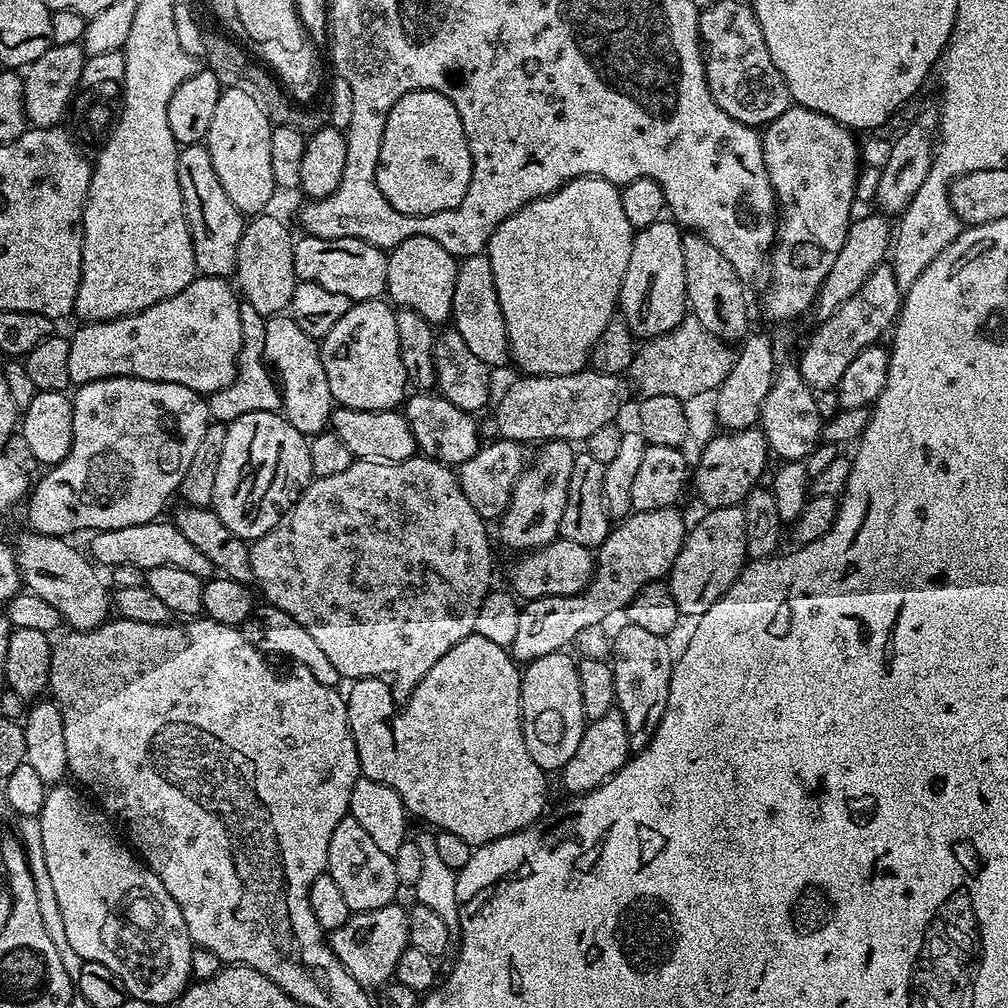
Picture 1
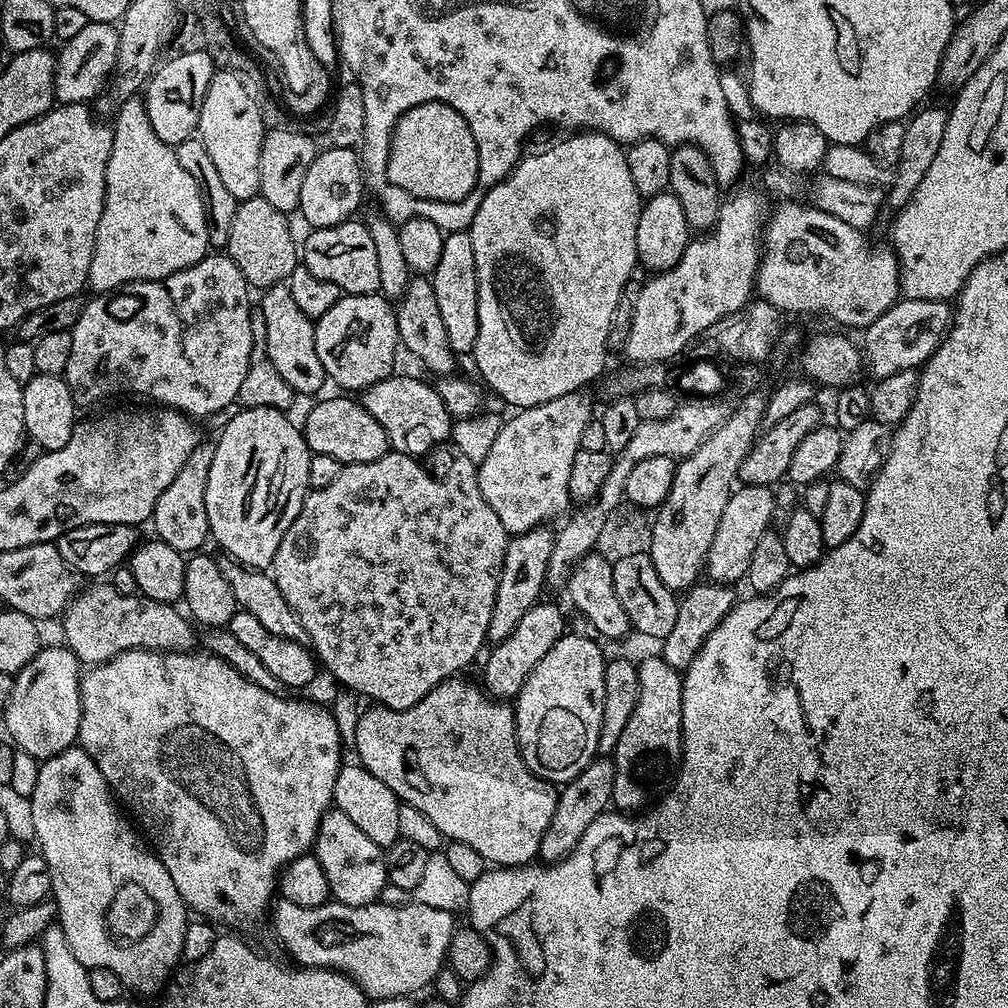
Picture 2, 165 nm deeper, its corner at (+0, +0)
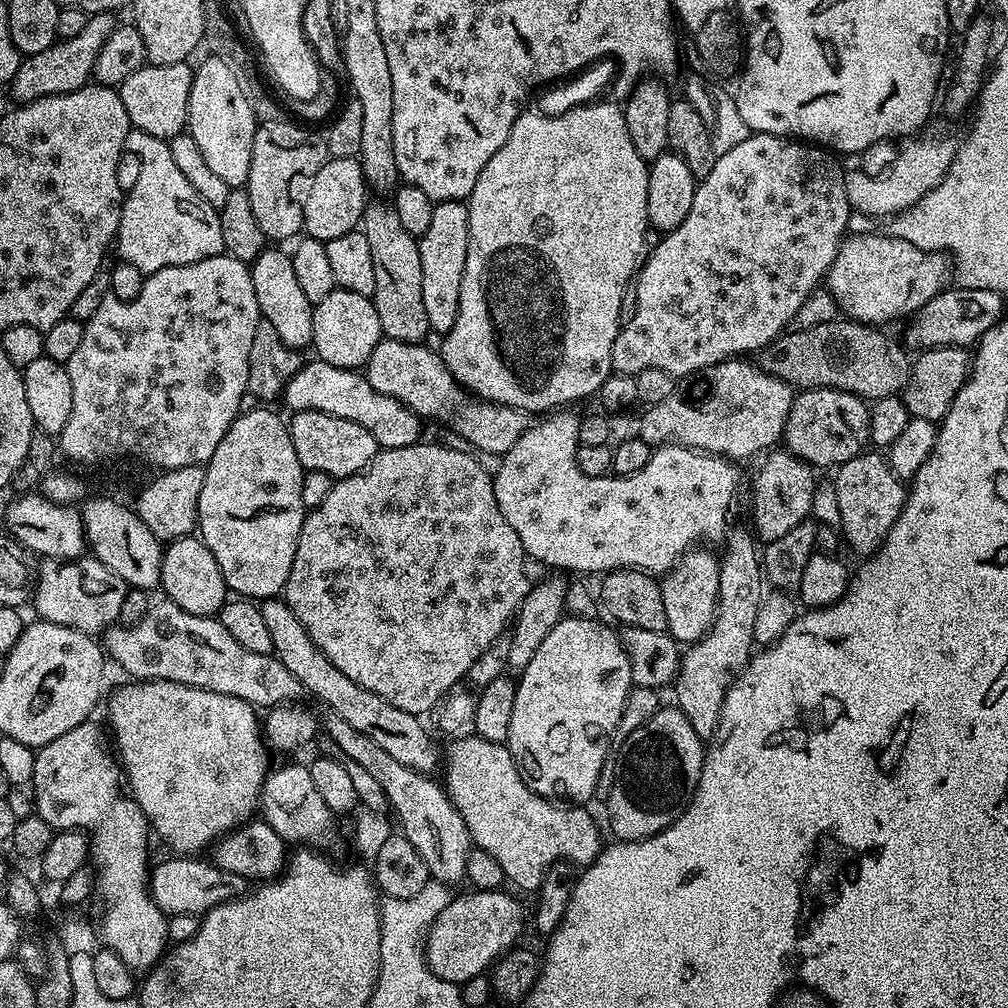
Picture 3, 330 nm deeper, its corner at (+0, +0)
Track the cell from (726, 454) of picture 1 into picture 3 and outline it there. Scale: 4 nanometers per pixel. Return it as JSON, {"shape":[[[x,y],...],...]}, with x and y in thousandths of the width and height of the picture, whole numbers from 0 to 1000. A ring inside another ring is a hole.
{"shape":[[[799,385],[791,388],[780,415],[777,443],[793,456],[805,460],[807,465],[828,465],[858,447],[862,439],[862,406],[852,393],[833,386]]]}

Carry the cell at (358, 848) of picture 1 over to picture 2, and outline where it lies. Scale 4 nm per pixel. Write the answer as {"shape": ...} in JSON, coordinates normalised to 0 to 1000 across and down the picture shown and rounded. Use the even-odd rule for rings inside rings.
{"shape":[[[330,801],[319,812],[313,827],[312,847],[315,855],[319,855],[319,863],[323,863],[323,875],[332,896],[363,899],[378,892],[377,884],[385,877],[382,842],[375,840],[360,823],[355,823],[355,819],[351,819],[351,814],[343,812],[339,804]]]}

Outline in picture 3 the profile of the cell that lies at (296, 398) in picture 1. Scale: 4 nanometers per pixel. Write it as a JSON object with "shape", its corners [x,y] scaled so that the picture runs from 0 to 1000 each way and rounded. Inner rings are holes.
{"shape":[[[266,244],[255,258],[249,259],[252,292],[256,296],[258,313],[268,323],[272,323],[276,335],[284,343],[295,347],[305,346],[310,339],[310,307],[311,302],[300,292],[296,284],[296,275],[292,272],[292,260],[285,249],[277,250],[277,245]]]}

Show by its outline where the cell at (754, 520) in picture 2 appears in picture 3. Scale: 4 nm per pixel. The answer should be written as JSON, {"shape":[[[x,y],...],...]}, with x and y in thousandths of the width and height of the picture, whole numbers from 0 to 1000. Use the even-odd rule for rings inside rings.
{"shape":[[[781,446],[763,447],[757,456],[758,461],[751,466],[750,477],[746,480],[745,523],[749,531],[761,541],[782,529],[785,523],[792,522],[792,518],[805,513],[812,476],[811,473],[806,473],[808,465],[805,460],[793,456]]]}

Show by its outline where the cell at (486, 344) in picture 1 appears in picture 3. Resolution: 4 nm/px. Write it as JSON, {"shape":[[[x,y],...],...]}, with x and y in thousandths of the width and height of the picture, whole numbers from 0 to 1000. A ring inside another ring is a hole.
{"shape":[[[438,198],[430,201],[431,212],[423,232],[415,235],[419,256],[419,301],[423,307],[423,319],[430,330],[443,331],[454,315],[454,296],[458,288],[458,268],[462,268],[462,248],[466,240],[466,212],[458,198]]]}

